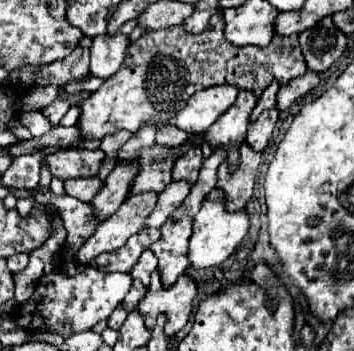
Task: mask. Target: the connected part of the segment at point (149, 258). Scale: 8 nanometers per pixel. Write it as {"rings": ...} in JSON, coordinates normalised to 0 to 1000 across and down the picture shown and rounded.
{"rings":[[[421,709],[404,715],[404,726],[393,732],[393,744],[381,749],[381,761],[370,766],[376,795],[393,795],[404,812],[421,812],[421,783],[444,766],[444,744],[438,744],[438,721],[427,721]]]}

